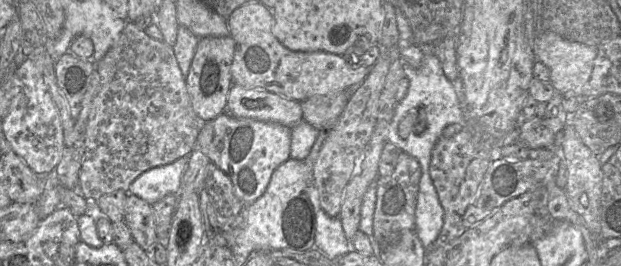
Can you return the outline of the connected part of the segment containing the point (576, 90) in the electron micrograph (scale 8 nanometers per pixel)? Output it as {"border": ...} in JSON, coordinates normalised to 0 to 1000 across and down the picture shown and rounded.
{"border":[[[873,117],[862,147],[860,207],[884,259],[895,350],[937,368],[937,342],[952,293],[961,177],[915,154],[889,117]]]}

